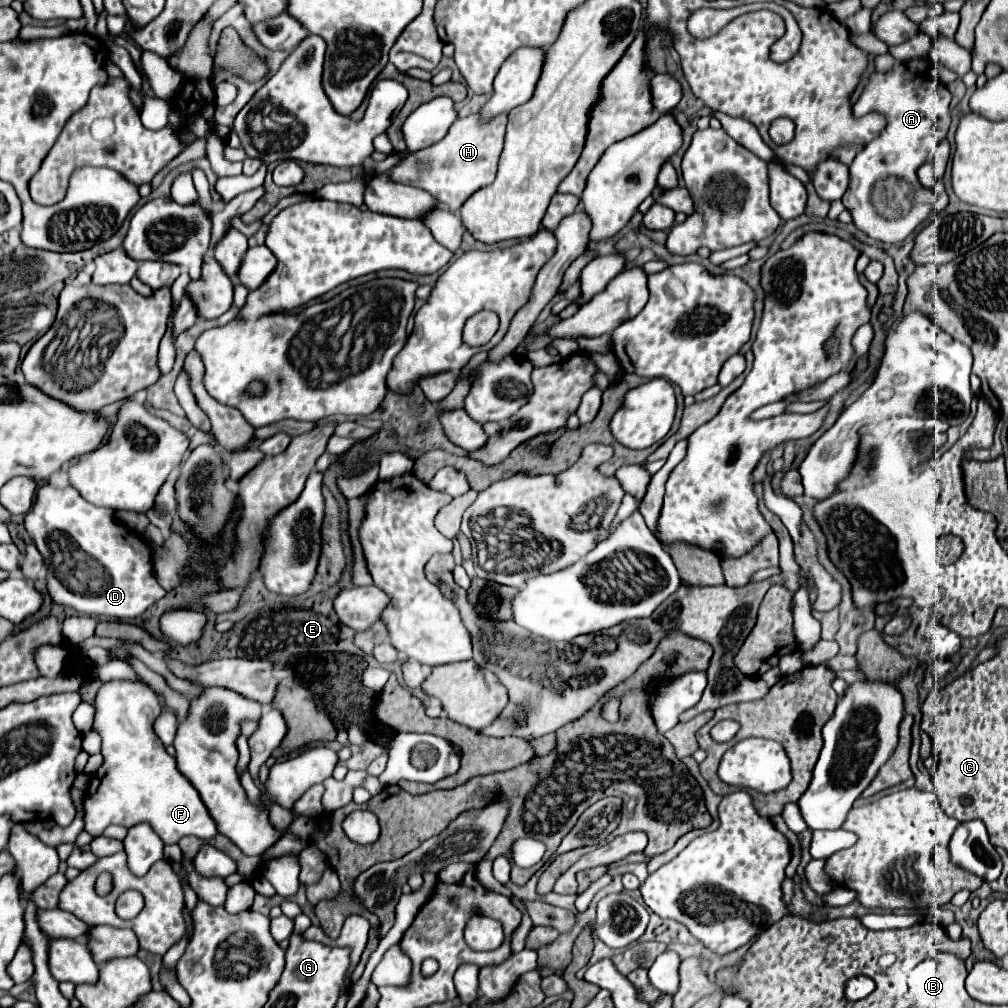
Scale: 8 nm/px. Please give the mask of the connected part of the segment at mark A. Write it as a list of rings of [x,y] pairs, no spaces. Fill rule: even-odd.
[[[929,58],[901,62],[893,72],[887,72],[887,74],[875,72],[869,78],[869,84],[865,86],[857,104],[853,106],[853,116],[861,118],[869,112],[885,112],[889,124],[881,132],[881,136],[875,138],[871,144],[867,144],[859,152],[859,156],[853,160],[853,164],[849,166],[851,180],[849,180],[849,188],[843,196],[843,204],[851,212],[853,224],[861,232],[865,232],[869,238],[885,242],[885,244],[903,242],[923,220],[929,218],[929,214],[943,208],[943,204],[937,206],[941,196],[935,190],[921,186],[917,170],[935,154],[939,140],[947,136],[947,130],[951,124],[949,102],[951,102],[951,94],[949,94],[947,86],[941,82],[935,84],[935,78],[931,76]],[[921,62],[923,62],[923,70],[919,70]],[[891,174],[909,180],[913,184],[917,196],[913,200],[913,208],[903,218],[889,222],[873,210],[873,206],[869,202],[869,192],[877,180],[891,176]]]

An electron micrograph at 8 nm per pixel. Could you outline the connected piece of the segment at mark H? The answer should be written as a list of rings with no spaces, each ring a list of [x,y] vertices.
[[[469,114],[465,118],[459,118],[443,140],[423,150],[409,152],[405,160],[401,160],[395,168],[387,172],[387,176],[391,182],[399,182],[431,192],[447,210],[457,214],[463,202],[473,192],[495,180],[497,160],[503,150],[505,126],[507,126],[507,114],[499,114],[491,120],[483,120],[479,114]]]

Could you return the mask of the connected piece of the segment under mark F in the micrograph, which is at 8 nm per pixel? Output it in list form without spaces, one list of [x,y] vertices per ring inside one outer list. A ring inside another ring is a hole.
[[[119,680],[105,682],[97,692],[95,710],[97,712],[95,712],[93,728],[97,728],[101,732],[101,738],[103,738],[101,754],[103,754],[105,762],[91,776],[91,782],[85,792],[85,800],[83,800],[85,830],[91,836],[99,836],[103,832],[103,828],[107,828],[111,824],[129,828],[139,822],[149,822],[165,844],[175,844],[183,836],[197,836],[201,840],[215,838],[219,832],[217,832],[215,820],[211,818],[209,810],[205,810],[201,796],[191,786],[191,782],[177,770],[175,758],[165,752],[165,748],[157,736],[155,736],[155,744],[153,744],[153,720],[161,714],[161,706],[159,706],[155,692],[151,688],[147,688],[147,684],[139,684],[139,682],[119,682]]]

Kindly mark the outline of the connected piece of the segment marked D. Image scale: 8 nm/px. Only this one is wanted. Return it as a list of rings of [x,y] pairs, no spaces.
[[[45,484],[37,492],[37,500],[25,516],[25,528],[29,530],[37,550],[41,552],[47,568],[47,590],[55,602],[61,606],[69,606],[81,614],[101,616],[109,620],[127,620],[139,618],[151,604],[165,596],[165,590],[153,576],[151,564],[151,546],[147,540],[139,540],[135,532],[127,532],[123,524],[117,524],[111,518],[113,510],[99,508],[81,498],[81,494],[73,488],[53,488]]]

